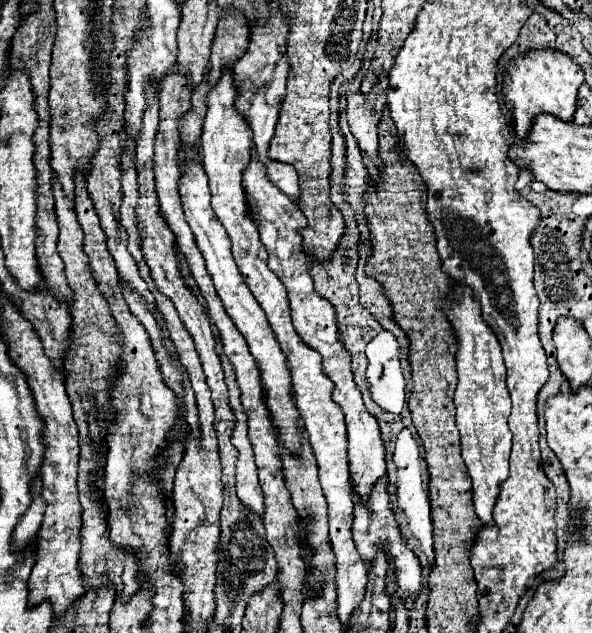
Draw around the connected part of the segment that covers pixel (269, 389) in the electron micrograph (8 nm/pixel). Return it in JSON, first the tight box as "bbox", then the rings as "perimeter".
{"bbox":[178,144,302,454],"perimeter":[[[180,144],[178,148],[178,164],[180,164],[180,180],[178,180],[178,192],[182,198],[182,208],[186,214],[186,222],[190,224],[196,244],[206,260],[206,270],[212,276],[214,288],[218,298],[222,300],[224,310],[230,314],[232,322],[236,324],[238,332],[248,340],[248,348],[252,350],[258,370],[260,370],[260,380],[262,380],[262,388],[264,388],[264,402],[268,408],[268,414],[278,430],[278,438],[282,444],[286,444],[286,448],[292,454],[300,454],[302,450],[302,438],[300,438],[300,414],[298,408],[294,404],[294,396],[292,396],[292,378],[290,378],[290,370],[288,370],[288,362],[286,356],[282,354],[274,332],[266,320],[264,310],[260,308],[260,304],[256,302],[256,298],[252,296],[252,292],[248,290],[234,258],[230,252],[230,238],[226,234],[226,230],[220,226],[220,222],[216,222],[212,208],[210,208],[210,190],[208,190],[208,178],[204,174],[202,162],[200,162],[200,154],[198,148],[184,148],[184,144]]]}

